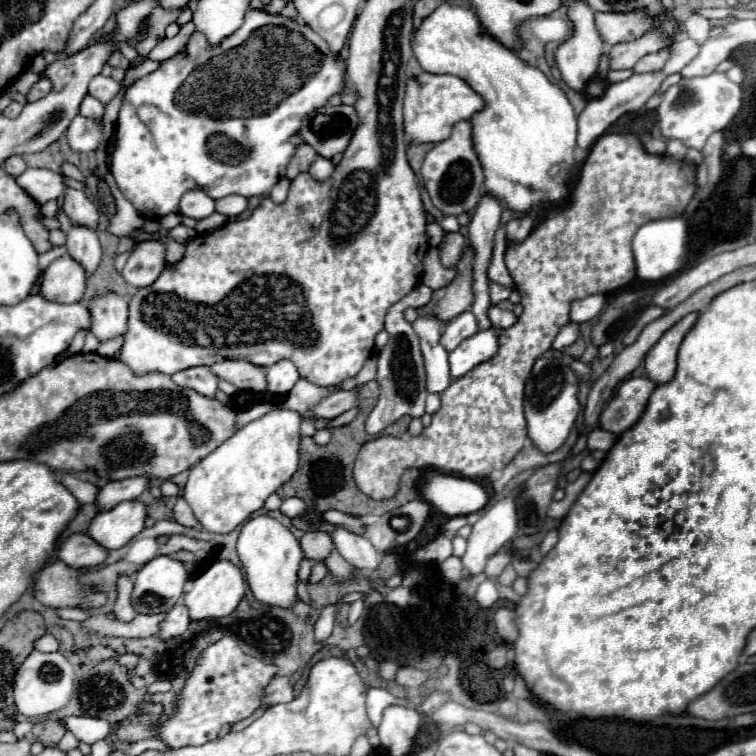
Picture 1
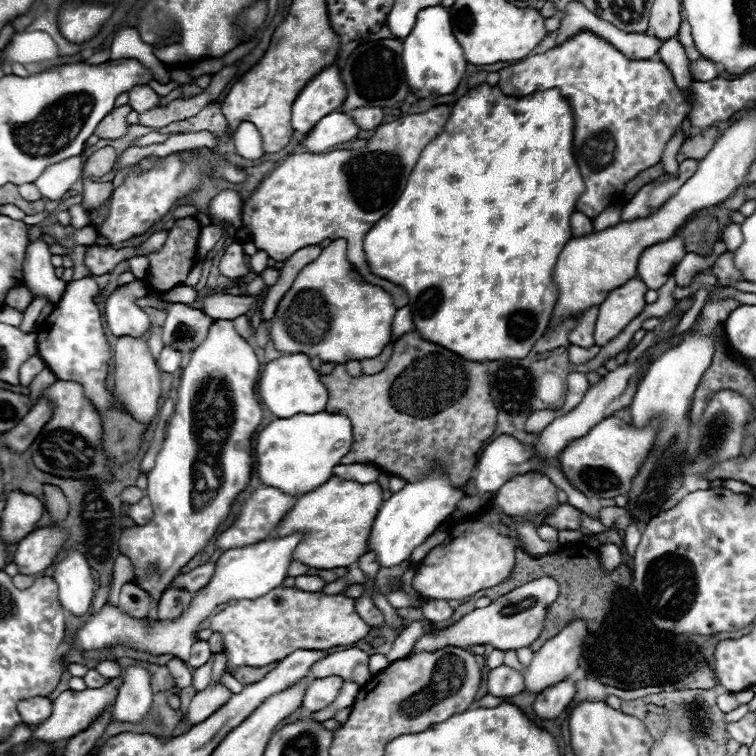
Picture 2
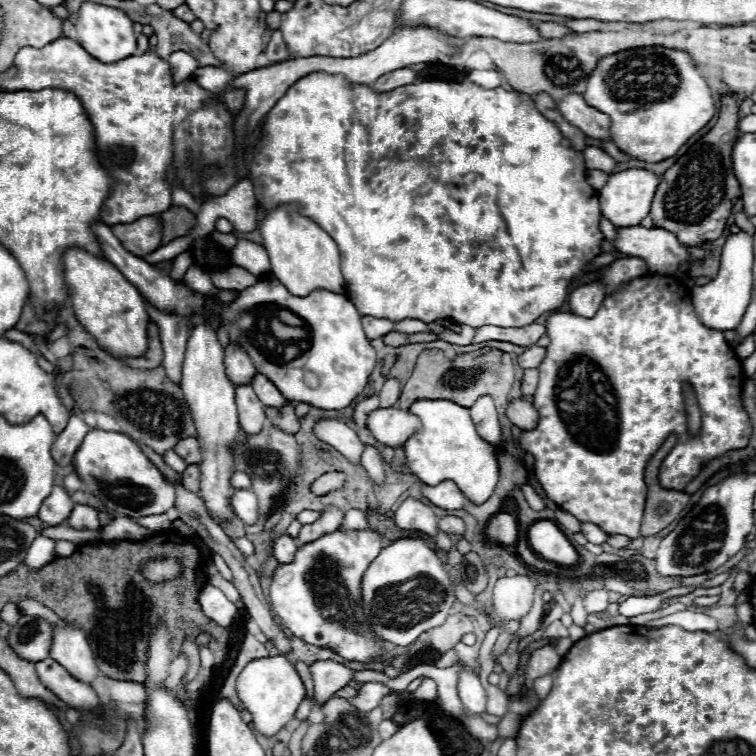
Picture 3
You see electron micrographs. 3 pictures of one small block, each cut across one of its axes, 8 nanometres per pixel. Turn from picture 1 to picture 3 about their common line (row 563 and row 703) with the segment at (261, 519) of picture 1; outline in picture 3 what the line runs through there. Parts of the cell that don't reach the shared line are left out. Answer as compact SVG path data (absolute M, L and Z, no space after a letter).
M268 656L252 660L238 676L236 692L242 706L252 714L252 726L262 736L276 736L294 718L302 698L306 696L302 680L294 664L286 656Z

